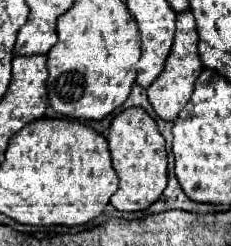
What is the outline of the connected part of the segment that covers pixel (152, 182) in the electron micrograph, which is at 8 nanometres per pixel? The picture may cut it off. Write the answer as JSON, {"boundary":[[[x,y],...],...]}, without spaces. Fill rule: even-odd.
{"boundary":[[[127,108],[111,120],[107,142],[113,158],[113,168],[119,176],[119,188],[111,196],[111,204],[121,212],[137,212],[149,208],[167,186],[167,152],[157,124],[147,122],[147,112],[143,108]]]}

